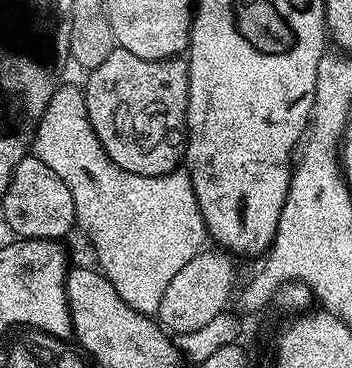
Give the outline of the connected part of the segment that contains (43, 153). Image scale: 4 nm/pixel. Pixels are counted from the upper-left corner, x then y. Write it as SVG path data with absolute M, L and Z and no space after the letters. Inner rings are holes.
M80 86L61 87L54 90L47 109L37 126L31 144L32 154L37 156L47 169L55 169L55 174L62 179L63 185L71 189L75 197L76 226L85 230L93 251L97 254L96 266L102 275L115 285L115 293L131 307L143 315L156 316L163 293L175 273L191 261L206 246L207 232L195 189L189 180L189 173L184 169L170 171L168 175L140 175L127 173L119 169L103 149L95 129L91 129L87 117L85 93Z

